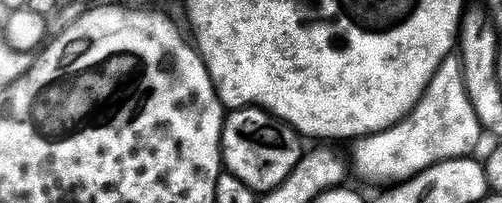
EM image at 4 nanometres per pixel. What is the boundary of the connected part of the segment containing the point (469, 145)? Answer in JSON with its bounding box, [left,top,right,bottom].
[353,55,481,183]

